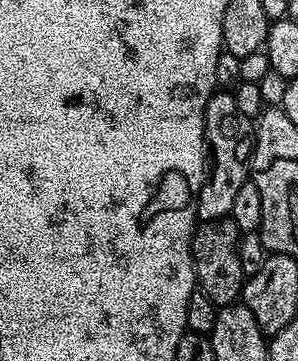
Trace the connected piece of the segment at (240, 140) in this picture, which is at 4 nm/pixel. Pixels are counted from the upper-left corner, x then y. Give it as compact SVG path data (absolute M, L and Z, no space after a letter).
M229 91L214 92L207 103L205 112L205 147L207 150L207 172L205 183L197 196L198 222L214 221L229 216L231 206L239 187L251 177L251 158L255 136L254 118L239 111L233 93Z

